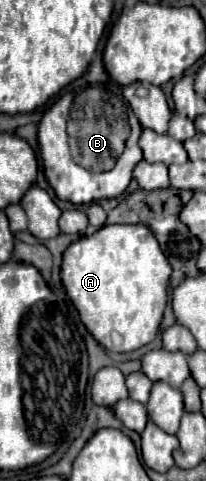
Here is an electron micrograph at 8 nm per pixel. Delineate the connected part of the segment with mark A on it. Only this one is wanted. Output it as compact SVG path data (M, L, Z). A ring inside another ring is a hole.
M113 224L103 226L93 236L81 236L65 250L61 264L61 282L75 304L81 322L87 332L111 352L133 352L155 340L167 304L169 276L169 262L165 260L153 232L145 224Z

